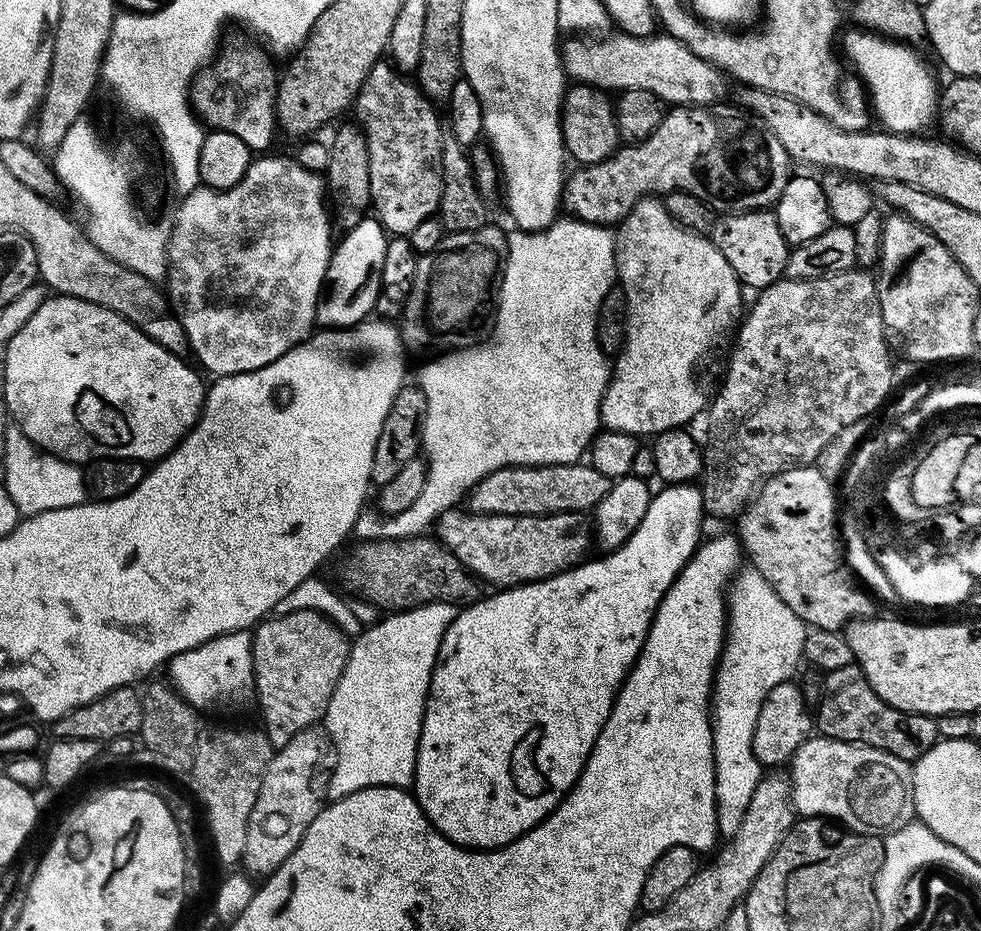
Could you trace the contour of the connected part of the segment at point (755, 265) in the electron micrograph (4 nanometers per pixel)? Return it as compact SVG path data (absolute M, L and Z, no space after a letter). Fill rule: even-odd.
M775 211L729 212L717 215L712 221L710 239L718 254L722 254L726 262L730 262L730 270L734 270L745 289L761 290L784 276L790 245L778 226Z

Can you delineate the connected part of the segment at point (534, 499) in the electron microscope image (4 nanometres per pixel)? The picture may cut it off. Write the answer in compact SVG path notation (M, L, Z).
M577 462L574 464L517 464L515 468L499 468L498 470L494 470L486 478L479 480L477 484L472 487L471 493L467 497L466 504L468 502L467 507L481 516L543 516L545 514L570 511L583 513L585 510L595 509L596 504L602 502L602 498L606 498L606 494L611 490L612 485L613 481L609 476L602 474L588 462Z

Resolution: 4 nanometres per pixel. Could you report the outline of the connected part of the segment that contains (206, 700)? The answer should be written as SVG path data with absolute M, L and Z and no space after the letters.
M228 632L225 636L215 636L213 640L208 640L196 648L186 650L178 654L167 665L167 679L173 688L184 697L184 701L190 707L197 710L203 708L216 708L219 704L232 704L235 700L240 700L244 695L251 693L254 688L254 677L252 675L252 632Z

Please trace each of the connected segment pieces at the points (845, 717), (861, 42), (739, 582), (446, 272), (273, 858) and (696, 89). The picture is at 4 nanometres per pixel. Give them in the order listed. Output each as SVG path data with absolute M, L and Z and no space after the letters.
M855 662L842 670L827 673L821 702L814 708L814 728L819 735L851 744L865 744L883 752L915 762L940 739L935 719L917 712L903 712L890 706L872 689L872 682Z
M867 30L845 31L842 36L843 55L852 59L851 67L859 76L869 97L870 108L889 132L920 134L938 116L938 84L928 69L928 64L920 60L915 47L889 40L887 36L877 36Z
M751 566L736 573L726 593L726 607L728 622L724 649L720 652L720 663L716 666L710 711L716 759L716 830L721 837L731 838L738 834L738 828L746 818L750 798L754 798L754 790L758 790L762 775L762 766L754 754L754 726L758 726L758 714L770 690L779 684L789 683L797 675L804 654L806 625L798 618L798 614L794 614L794 610L790 610L790 606L786 606L786 602L782 602L782 598L778 598L774 586Z
M486 224L474 226L468 232L448 232L440 245L420 256L418 270L414 274L414 290L410 290L404 315L398 320L400 340L409 353L435 358L458 348L473 348L488 339L496 318L497 293L508 257L508 238L505 229Z
M313 726L302 730L302 734L294 734L286 746L275 749L272 753L272 760L266 766L266 774L262 778L262 786L258 790L258 798L254 802L254 810L250 814L248 823L248 837L246 838L246 850L242 861L242 868L245 873L253 877L267 878L273 872L277 872L294 854L294 850L302 842L310 822L319 814L321 808L325 807L328 800L328 783L332 772L336 769L336 747L332 739L328 737L323 727Z
M617 31L605 44L583 44L583 39L568 38L562 44L562 63L565 73L573 76L573 81L587 84L597 90L650 90L668 106L711 106L721 99L724 92L725 73L715 64L695 56L687 46L667 34L650 36L630 36L627 32Z

